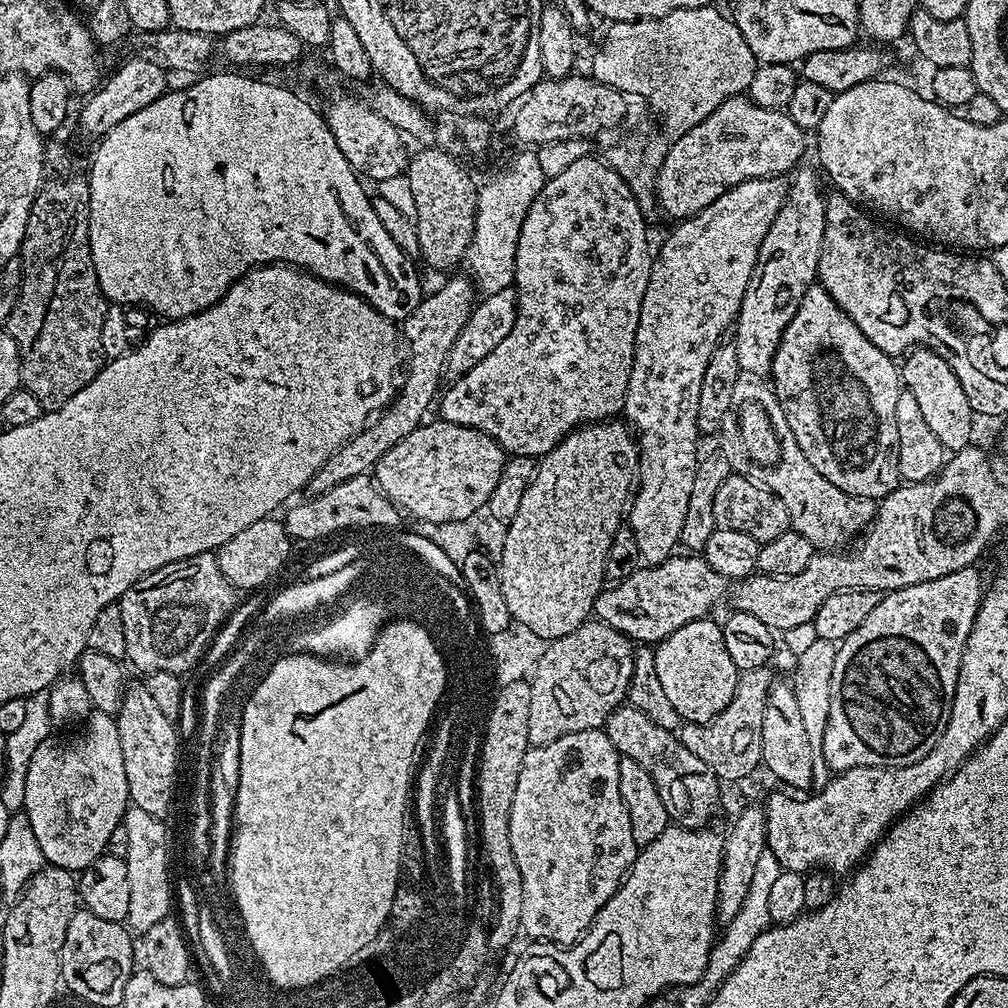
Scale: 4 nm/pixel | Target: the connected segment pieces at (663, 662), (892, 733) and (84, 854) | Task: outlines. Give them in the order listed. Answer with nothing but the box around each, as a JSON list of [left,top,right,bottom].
[[654,618,740,724],[822,566,986,773],[23,711,130,874]]

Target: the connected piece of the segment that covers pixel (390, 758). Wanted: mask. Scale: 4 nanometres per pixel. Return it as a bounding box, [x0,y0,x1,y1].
[226,618,448,984]

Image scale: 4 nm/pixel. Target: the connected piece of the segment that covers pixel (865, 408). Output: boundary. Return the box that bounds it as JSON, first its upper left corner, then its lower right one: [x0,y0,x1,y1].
[770,286,902,502]

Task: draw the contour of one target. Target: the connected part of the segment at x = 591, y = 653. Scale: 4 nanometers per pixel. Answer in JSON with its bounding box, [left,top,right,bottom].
[529,618,633,745]

